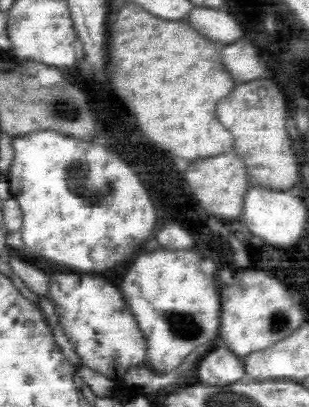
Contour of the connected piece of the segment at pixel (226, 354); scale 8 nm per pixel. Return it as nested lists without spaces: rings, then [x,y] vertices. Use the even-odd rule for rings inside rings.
[[[223,344],[200,357],[193,369],[197,380],[205,385],[225,386],[245,379],[244,363],[236,354],[231,354]]]

